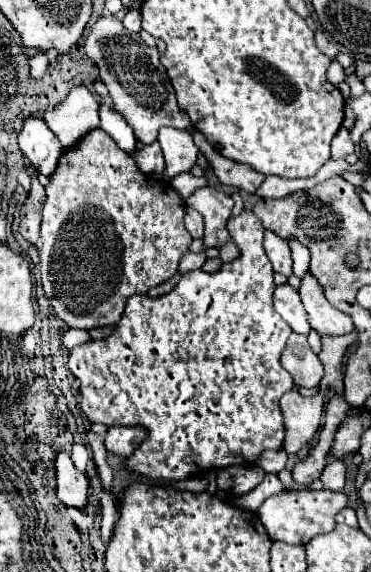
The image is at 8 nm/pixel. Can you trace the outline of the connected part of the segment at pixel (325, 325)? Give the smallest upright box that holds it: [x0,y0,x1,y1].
[299,271,353,335]

